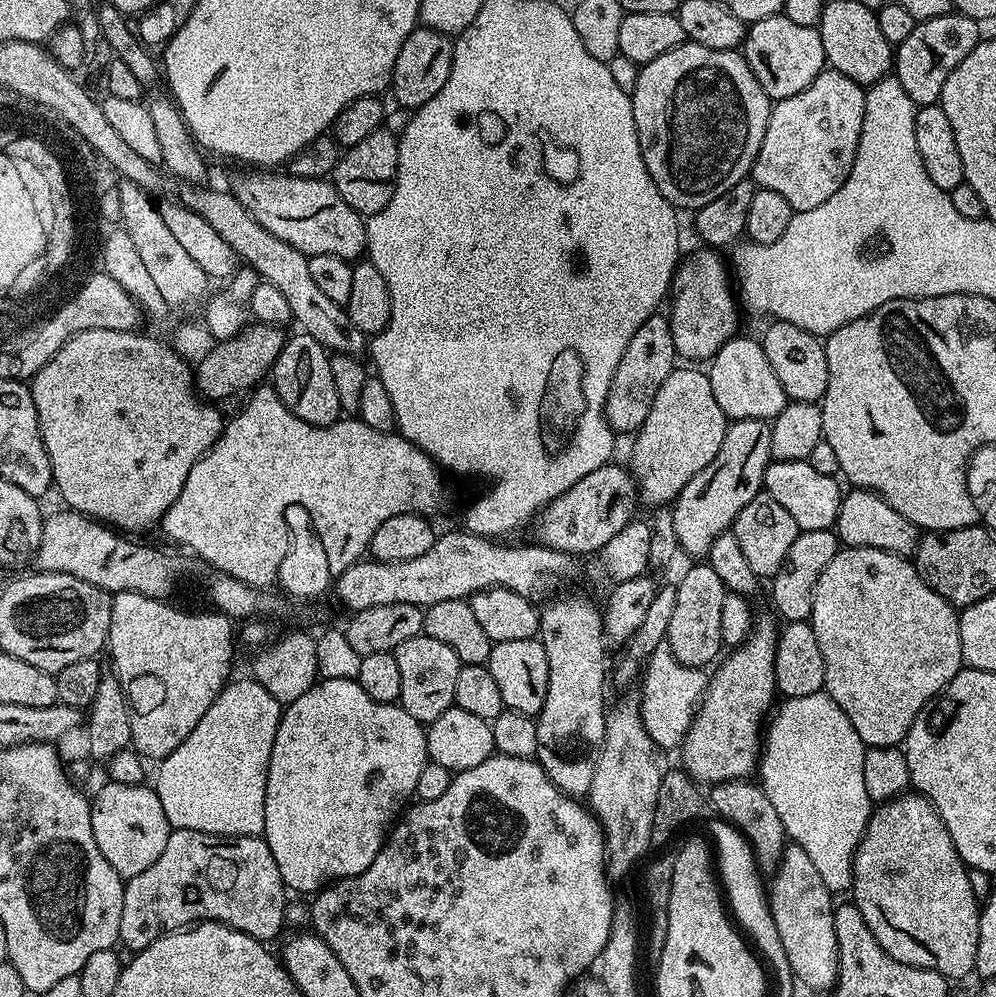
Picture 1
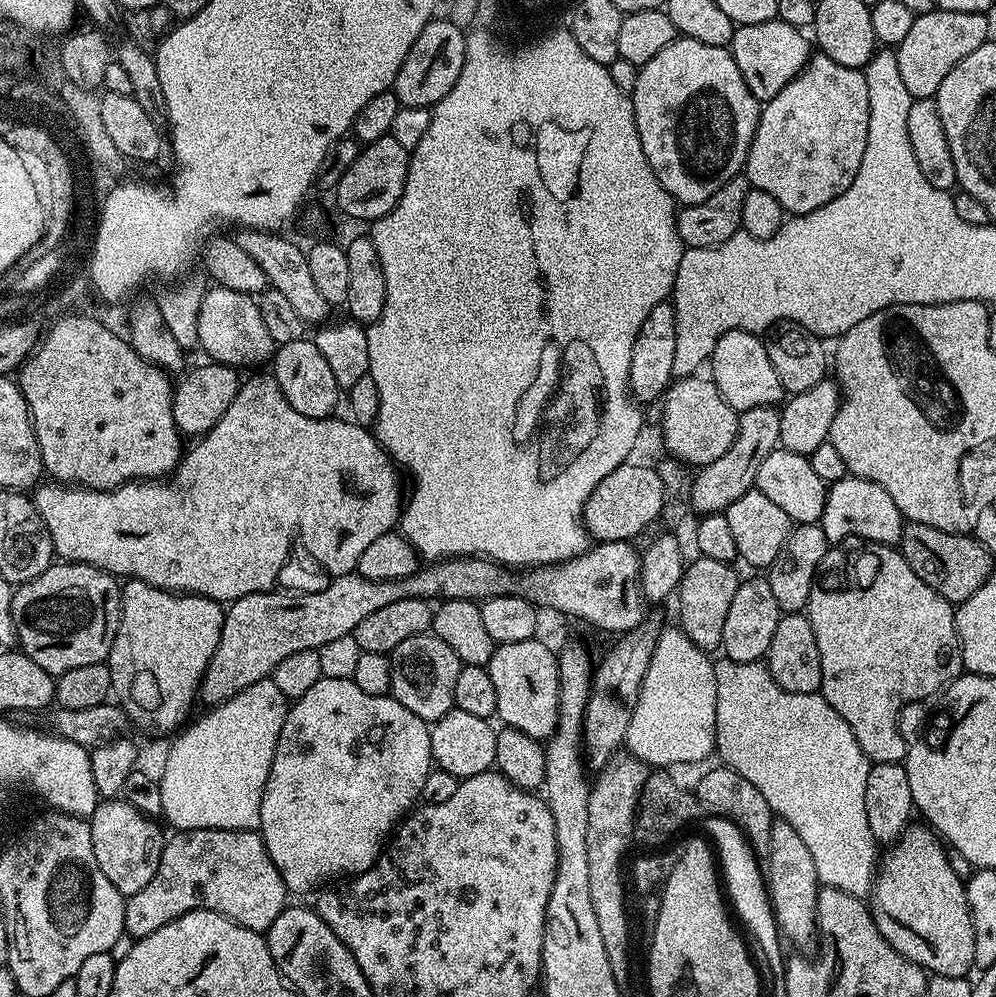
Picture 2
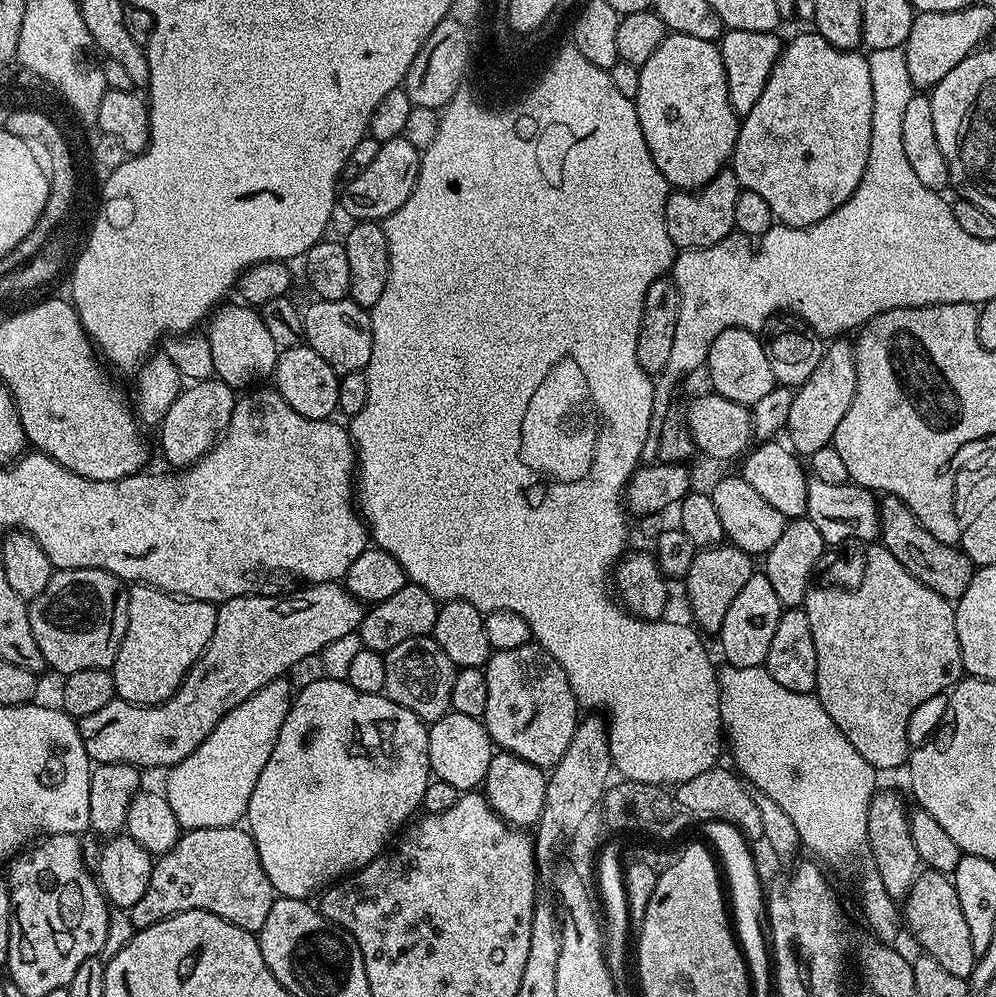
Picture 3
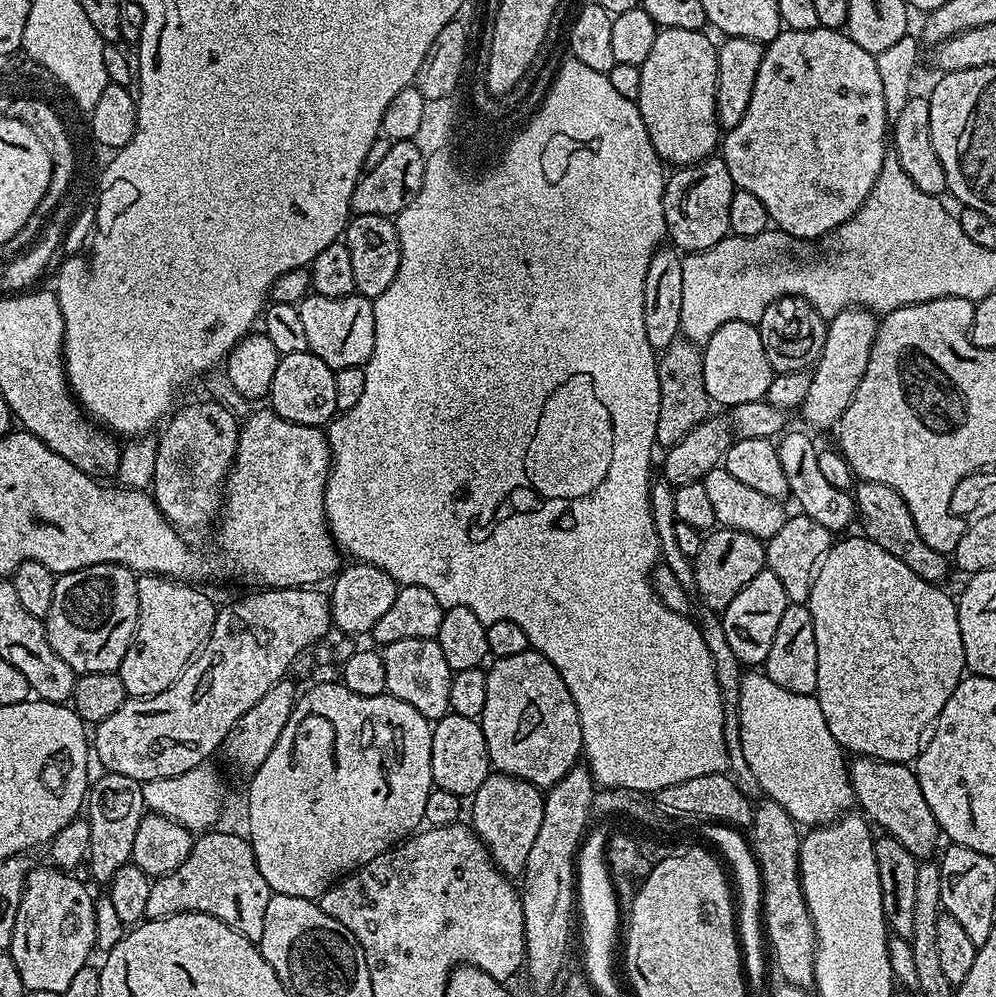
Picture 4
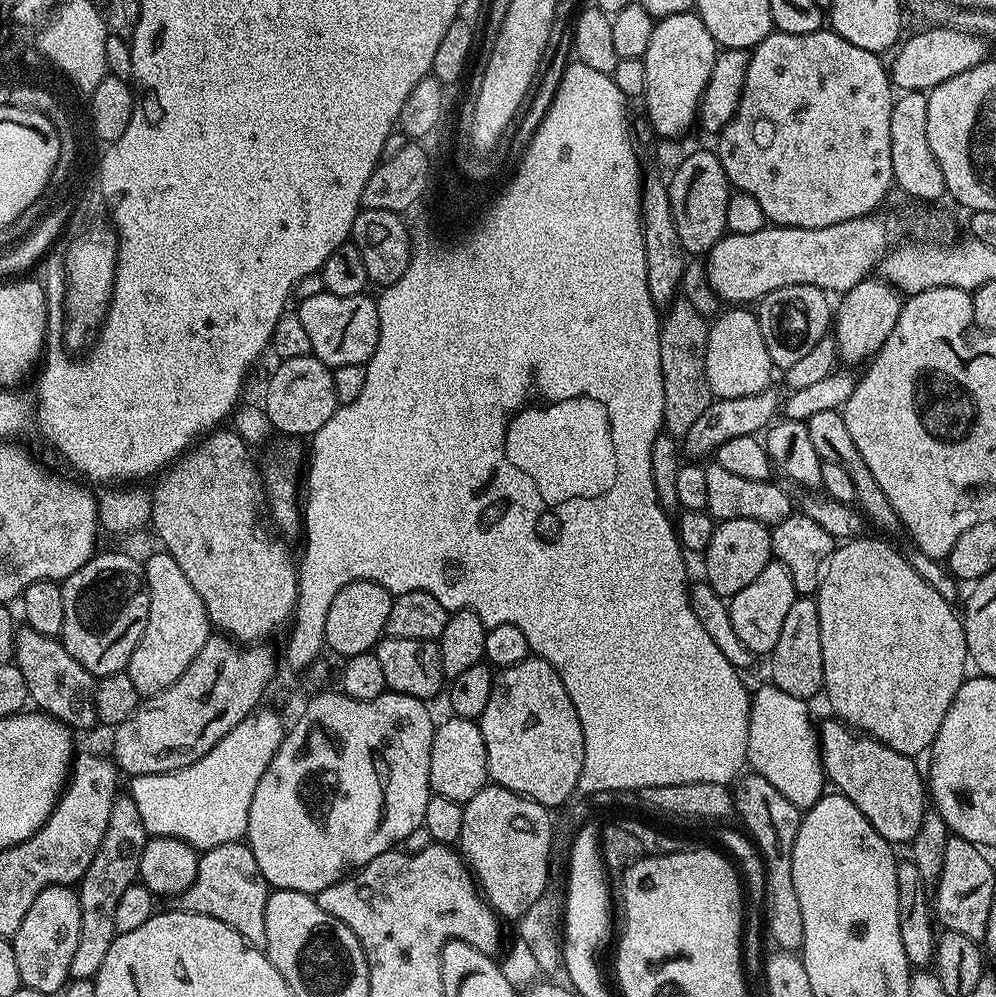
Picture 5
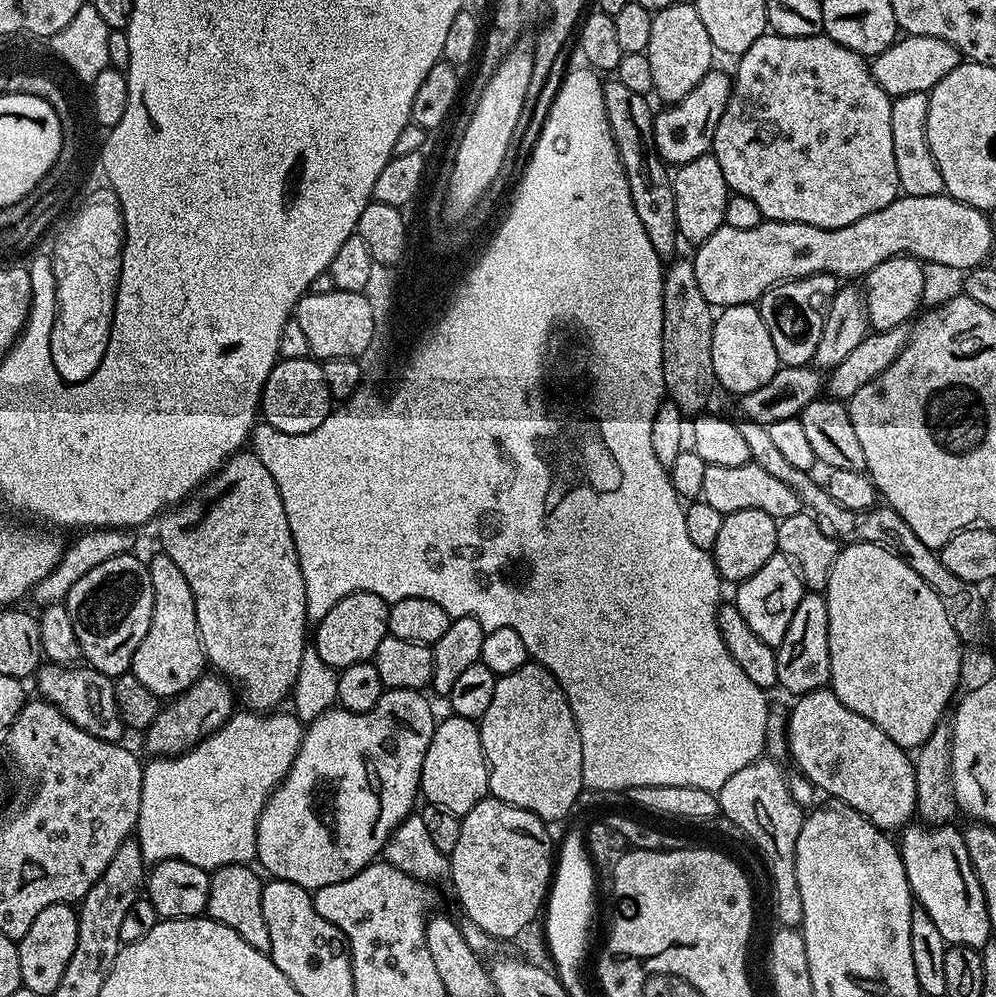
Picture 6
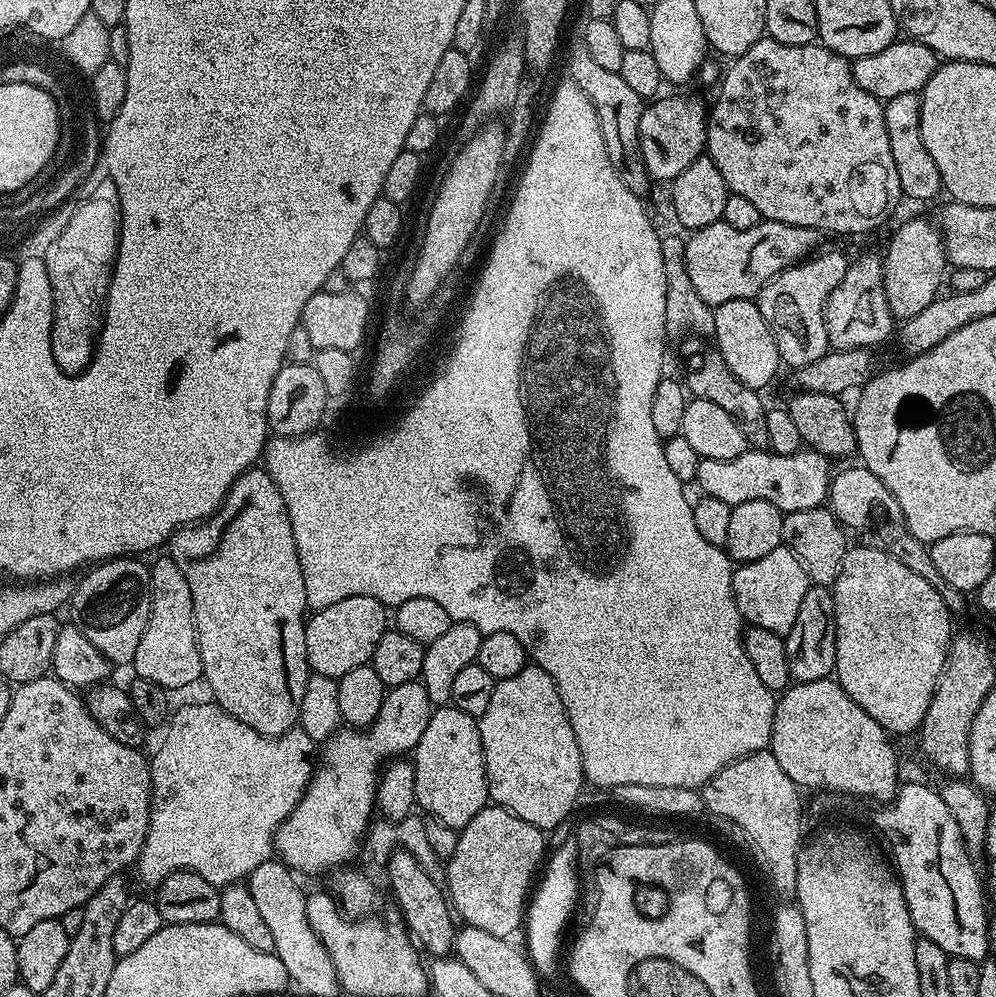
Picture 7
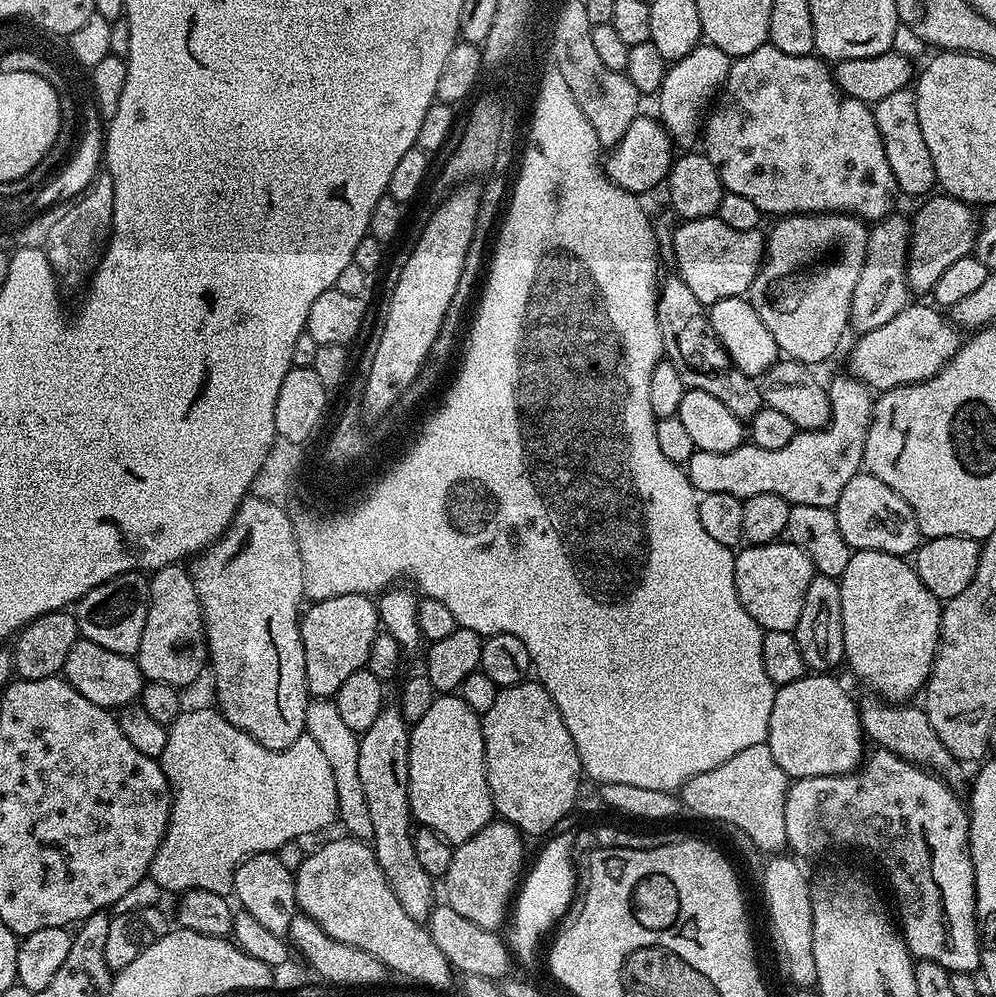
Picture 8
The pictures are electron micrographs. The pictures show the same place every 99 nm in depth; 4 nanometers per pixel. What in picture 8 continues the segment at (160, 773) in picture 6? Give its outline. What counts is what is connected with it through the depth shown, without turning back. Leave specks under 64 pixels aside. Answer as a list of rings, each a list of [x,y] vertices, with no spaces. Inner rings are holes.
[[[215,707],[196,708],[193,712],[184,710],[168,728],[166,750],[162,750],[158,759],[160,769],[166,774],[168,784],[172,788],[172,813],[168,816],[168,829],[158,846],[158,854],[154,854],[150,880],[153,880],[158,887],[165,888],[166,891],[173,892],[173,894],[188,892],[192,888],[197,888],[198,890],[214,890],[214,894],[228,896],[232,892],[234,874],[247,856],[253,856],[259,852],[276,852],[280,850],[283,844],[288,844],[291,840],[298,839],[299,836],[308,836],[311,832],[320,832],[323,828],[330,827],[332,823],[337,823],[339,800],[338,791],[335,789],[333,771],[330,770],[330,763],[322,754],[321,747],[314,742],[314,738],[307,734],[300,736],[293,744],[286,746],[279,752],[262,746],[254,738],[250,738],[250,734],[238,730],[238,726],[231,724]]]

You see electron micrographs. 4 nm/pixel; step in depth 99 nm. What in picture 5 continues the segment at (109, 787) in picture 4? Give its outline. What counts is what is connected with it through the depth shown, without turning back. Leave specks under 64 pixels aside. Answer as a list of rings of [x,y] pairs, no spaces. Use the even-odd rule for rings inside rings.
[[[117,795],[116,805],[110,816],[110,826],[106,830],[106,838],[90,870],[78,885],[82,930],[78,938],[78,950],[72,963],[73,981],[91,981],[100,972],[102,962],[106,962],[106,954],[110,954],[110,946],[118,935],[116,931],[118,902],[122,902],[122,894],[126,894],[128,887],[139,881],[142,854],[148,843],[150,837],[144,831],[142,818],[138,818],[138,806],[134,806],[131,795]]]

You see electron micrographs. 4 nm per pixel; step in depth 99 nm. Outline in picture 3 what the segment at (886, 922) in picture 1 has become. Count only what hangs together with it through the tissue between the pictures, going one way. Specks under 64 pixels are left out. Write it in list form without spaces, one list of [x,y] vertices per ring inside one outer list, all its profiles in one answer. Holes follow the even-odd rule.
[[[924,870],[917,875],[912,889],[902,901],[902,924],[907,931],[908,928],[912,931],[923,955],[936,959],[945,970],[950,970],[950,974],[971,977],[978,958],[970,942],[970,929],[966,927],[966,917],[962,915],[958,892],[945,873]]]

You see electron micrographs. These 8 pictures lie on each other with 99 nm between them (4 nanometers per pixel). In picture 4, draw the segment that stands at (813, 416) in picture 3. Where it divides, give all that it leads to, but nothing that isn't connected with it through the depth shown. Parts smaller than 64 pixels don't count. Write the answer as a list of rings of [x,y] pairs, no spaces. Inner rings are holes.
[[[847,308],[827,321],[826,342],[811,369],[810,391],[802,405],[804,420],[810,427],[835,429],[839,425],[846,406],[850,406],[858,390],[858,382],[862,382],[862,374],[866,374],[866,362],[870,362],[877,323],[877,313],[866,308]]]

